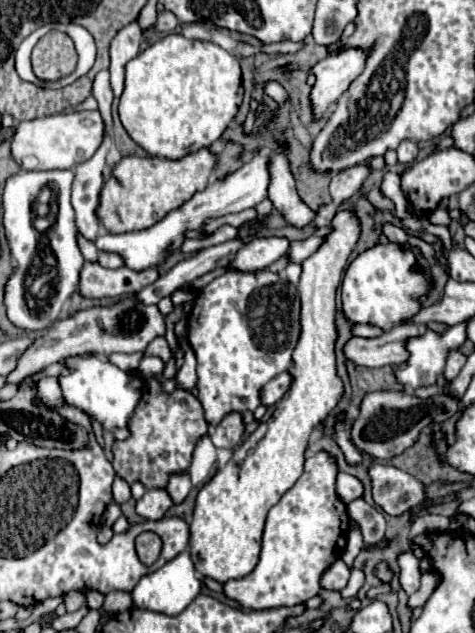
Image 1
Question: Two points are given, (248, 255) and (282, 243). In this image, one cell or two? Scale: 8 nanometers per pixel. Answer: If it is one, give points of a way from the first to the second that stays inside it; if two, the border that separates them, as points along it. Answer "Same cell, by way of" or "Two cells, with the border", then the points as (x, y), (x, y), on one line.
Same cell, by way of (258, 256)

